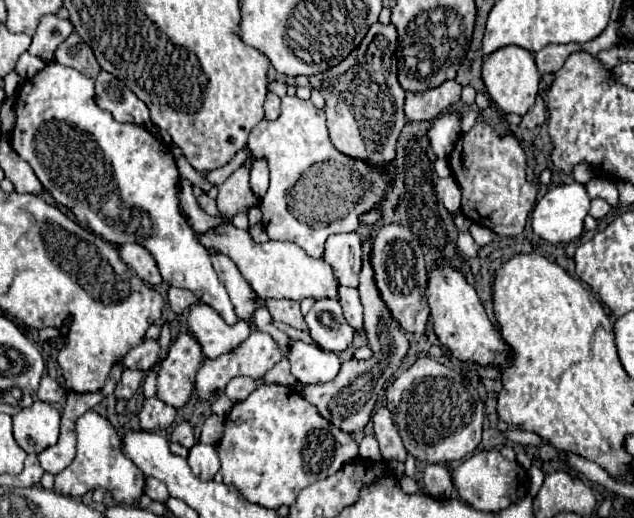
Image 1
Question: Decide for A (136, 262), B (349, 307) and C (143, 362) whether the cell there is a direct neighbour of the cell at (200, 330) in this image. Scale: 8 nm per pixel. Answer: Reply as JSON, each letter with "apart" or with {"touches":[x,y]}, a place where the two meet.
{"A":"apart","B":"apart","C":"apart"}

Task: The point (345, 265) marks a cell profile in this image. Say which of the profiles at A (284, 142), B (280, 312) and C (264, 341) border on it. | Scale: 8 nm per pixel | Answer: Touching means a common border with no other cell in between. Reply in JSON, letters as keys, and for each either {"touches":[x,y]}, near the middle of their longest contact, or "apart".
{"A":{"touches":[331,235]},"B":"apart","C":"apart"}

